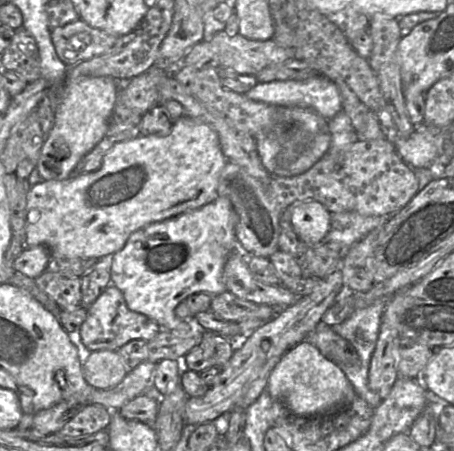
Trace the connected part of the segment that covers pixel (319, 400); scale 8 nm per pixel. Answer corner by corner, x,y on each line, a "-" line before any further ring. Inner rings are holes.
309,339
301,341
283,355
268,378
266,391
274,401
282,403
295,415
304,417
339,411
357,395
346,374

